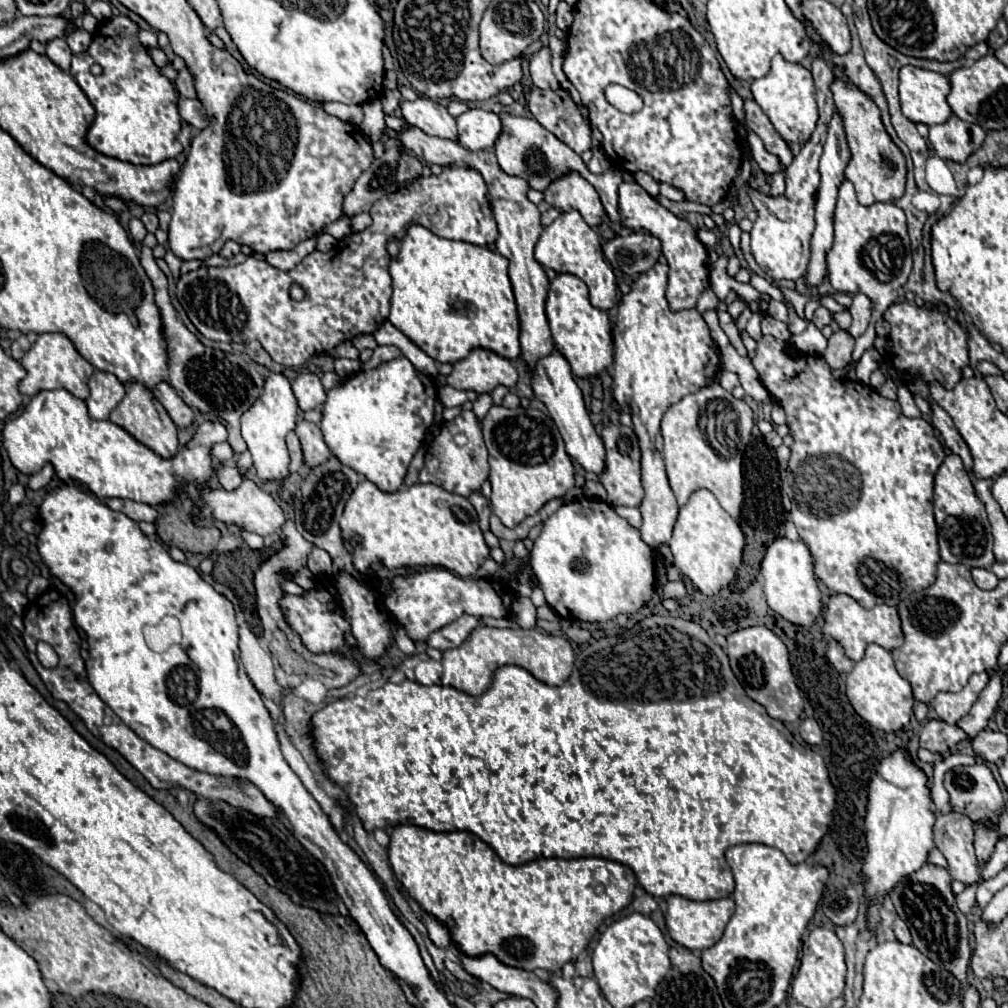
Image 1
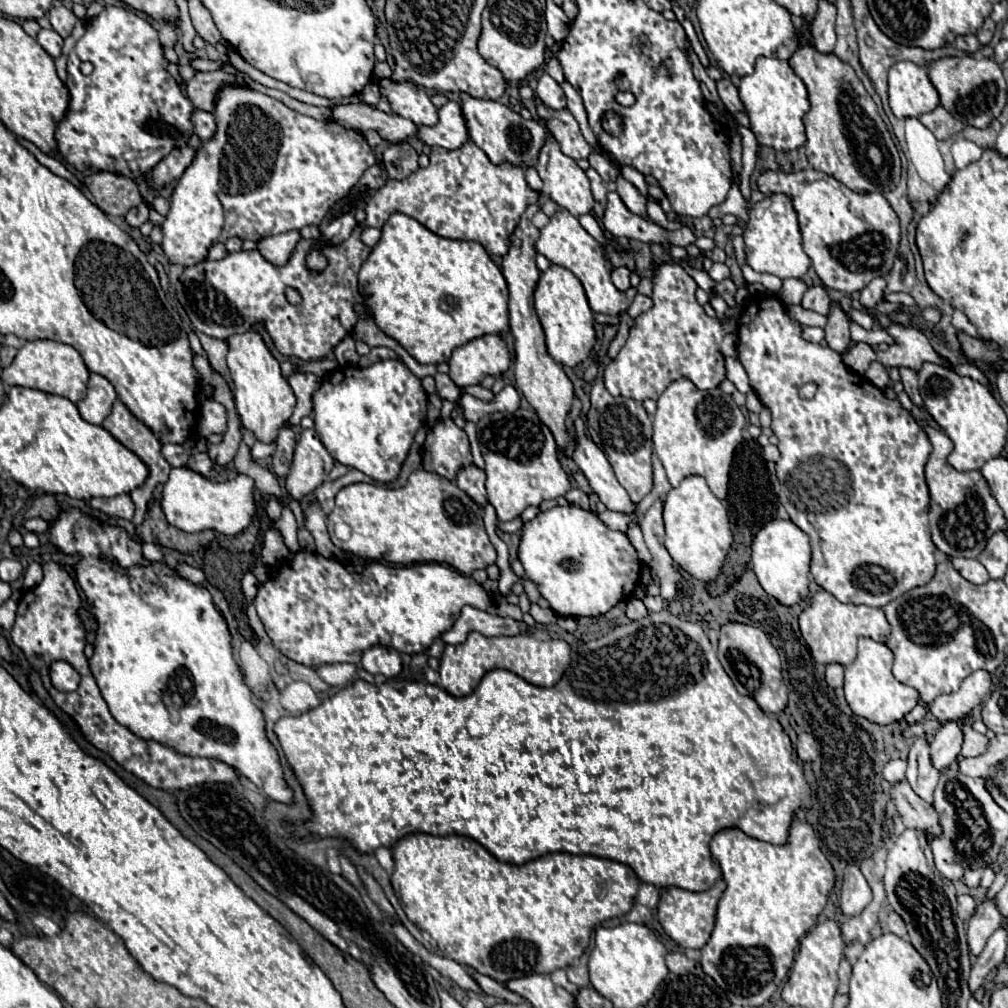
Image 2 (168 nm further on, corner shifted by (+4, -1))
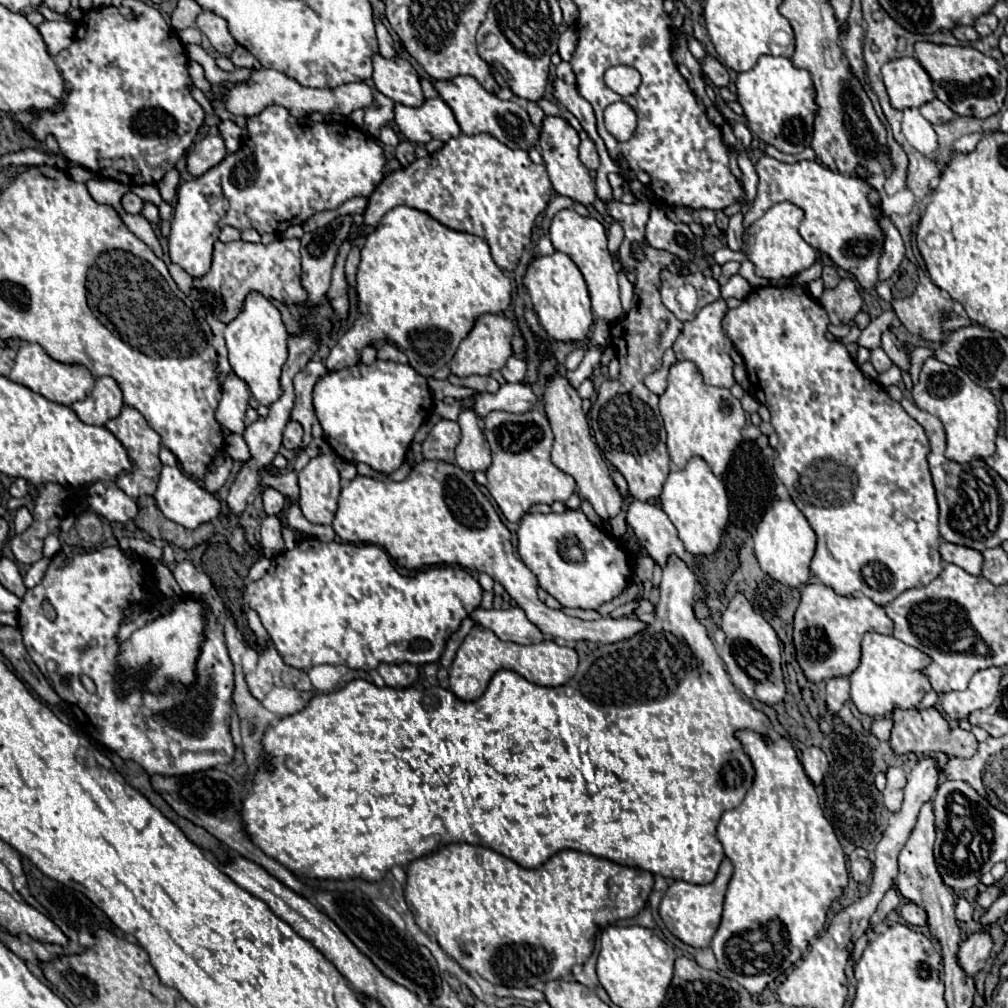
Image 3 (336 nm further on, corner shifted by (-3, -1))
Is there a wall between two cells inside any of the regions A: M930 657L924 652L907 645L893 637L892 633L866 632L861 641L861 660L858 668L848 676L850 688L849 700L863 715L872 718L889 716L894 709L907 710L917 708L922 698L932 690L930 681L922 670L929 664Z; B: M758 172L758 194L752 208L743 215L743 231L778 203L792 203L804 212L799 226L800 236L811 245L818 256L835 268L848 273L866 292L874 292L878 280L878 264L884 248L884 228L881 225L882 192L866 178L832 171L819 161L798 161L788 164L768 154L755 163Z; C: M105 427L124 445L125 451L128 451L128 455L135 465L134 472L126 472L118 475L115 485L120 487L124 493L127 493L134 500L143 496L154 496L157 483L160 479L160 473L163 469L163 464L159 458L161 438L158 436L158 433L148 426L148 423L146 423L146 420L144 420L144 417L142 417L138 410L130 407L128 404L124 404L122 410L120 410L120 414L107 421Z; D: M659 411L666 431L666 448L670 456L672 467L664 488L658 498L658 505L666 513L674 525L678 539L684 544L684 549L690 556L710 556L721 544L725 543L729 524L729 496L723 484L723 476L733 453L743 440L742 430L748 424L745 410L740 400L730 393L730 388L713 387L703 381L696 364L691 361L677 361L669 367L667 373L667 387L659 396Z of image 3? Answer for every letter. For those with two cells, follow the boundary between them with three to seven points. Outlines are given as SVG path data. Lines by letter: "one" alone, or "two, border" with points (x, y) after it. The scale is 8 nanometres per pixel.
A: one
B: one
C: one
D: two, border (673, 468), (678, 469), (682, 467), (694, 455), (698, 455), (721, 479)

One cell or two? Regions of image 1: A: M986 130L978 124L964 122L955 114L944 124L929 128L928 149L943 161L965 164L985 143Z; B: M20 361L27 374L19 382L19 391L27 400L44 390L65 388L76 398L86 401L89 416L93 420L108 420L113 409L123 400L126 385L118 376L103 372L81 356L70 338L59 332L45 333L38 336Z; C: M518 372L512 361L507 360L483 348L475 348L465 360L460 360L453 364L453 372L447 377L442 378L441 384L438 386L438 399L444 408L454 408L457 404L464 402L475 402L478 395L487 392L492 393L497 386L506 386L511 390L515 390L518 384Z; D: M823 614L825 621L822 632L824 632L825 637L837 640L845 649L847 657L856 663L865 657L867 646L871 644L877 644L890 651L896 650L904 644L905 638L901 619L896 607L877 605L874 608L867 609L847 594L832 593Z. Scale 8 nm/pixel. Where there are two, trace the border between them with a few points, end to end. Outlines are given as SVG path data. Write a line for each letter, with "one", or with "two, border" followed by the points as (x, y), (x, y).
A: one
B: two, border (95, 368), (88, 378), (89, 394), (86, 401)
C: two, border (442, 383), (452, 385), (457, 389), (471, 389), (478, 394)
D: one

